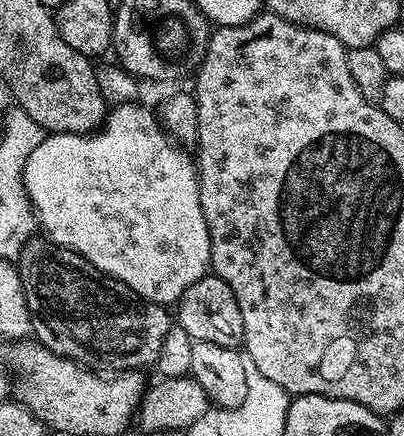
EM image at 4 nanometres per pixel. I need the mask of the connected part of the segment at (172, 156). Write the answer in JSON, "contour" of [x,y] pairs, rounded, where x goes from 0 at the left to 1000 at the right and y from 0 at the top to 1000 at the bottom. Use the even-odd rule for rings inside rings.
{"contour":[[[354,236],[290,241],[265,252],[265,266],[243,300],[225,305],[119,305],[84,346],[64,365],[59,385],[59,436],[69,443],[69,459],[79,463],[79,484],[87,505],[109,523],[106,541],[131,562],[151,571],[181,571],[203,585],[252,631],[265,631],[275,642],[297,644],[322,658],[344,681],[376,693],[379,700],[408,704],[433,702],[446,679],[470,658],[470,649],[490,649],[517,624],[525,587],[520,585],[520,539],[510,521],[510,502],[500,493],[495,463],[495,420],[478,362],[463,339],[448,337],[406,294],[394,266],[376,259]]]}

